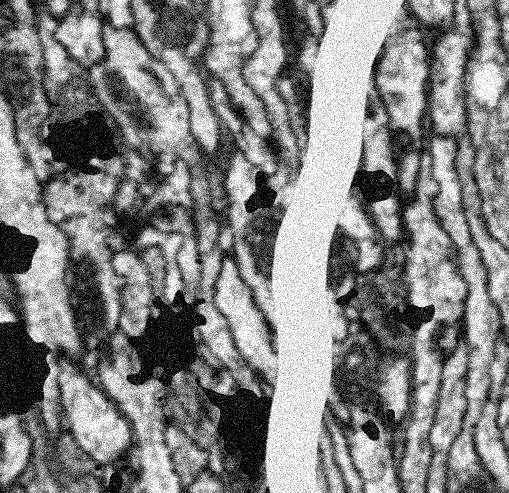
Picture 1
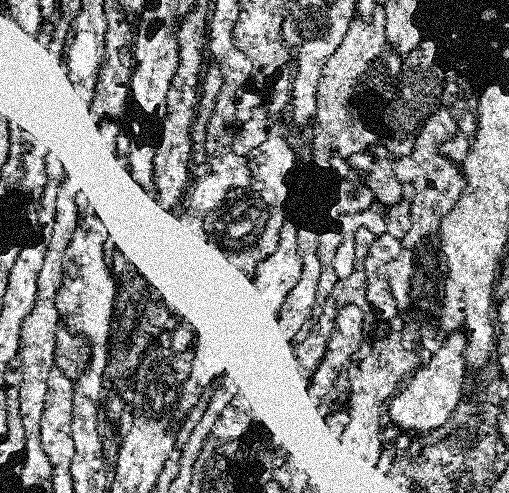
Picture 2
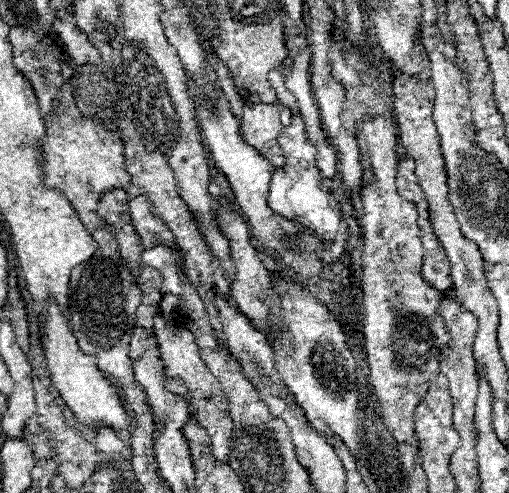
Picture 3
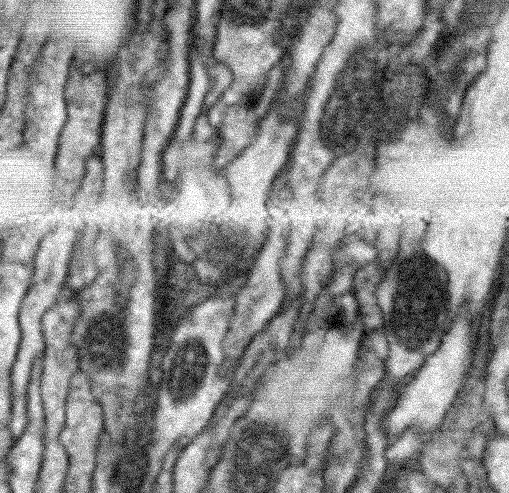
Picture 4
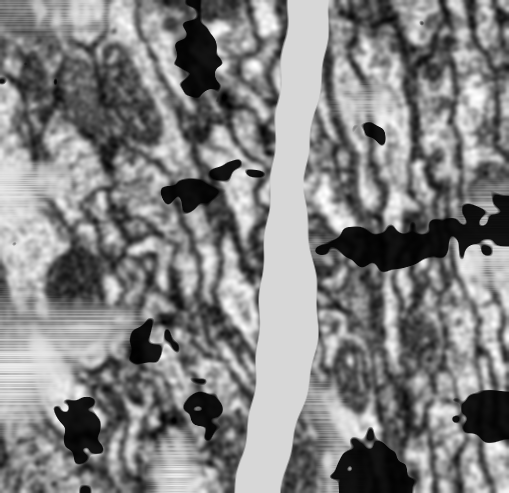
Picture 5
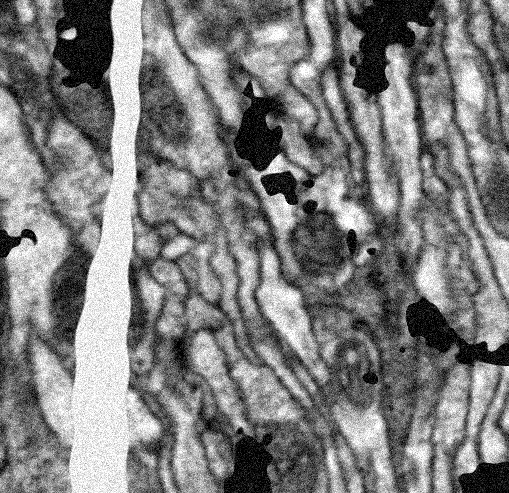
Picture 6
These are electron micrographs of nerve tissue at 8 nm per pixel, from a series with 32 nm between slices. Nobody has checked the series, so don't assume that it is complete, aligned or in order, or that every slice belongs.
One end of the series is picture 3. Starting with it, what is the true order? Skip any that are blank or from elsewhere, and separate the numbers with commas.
3, 4, 5, 6, 2, 1

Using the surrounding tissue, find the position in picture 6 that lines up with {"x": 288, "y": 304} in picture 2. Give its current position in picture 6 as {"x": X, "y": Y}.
{"x": 268, "y": 332}

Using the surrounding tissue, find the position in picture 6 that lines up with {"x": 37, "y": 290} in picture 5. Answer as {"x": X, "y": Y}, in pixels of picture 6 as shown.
{"x": 38, "y": 293}

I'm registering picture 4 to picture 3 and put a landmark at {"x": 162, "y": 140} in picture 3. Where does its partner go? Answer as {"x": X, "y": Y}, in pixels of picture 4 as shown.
{"x": 337, "y": 140}

